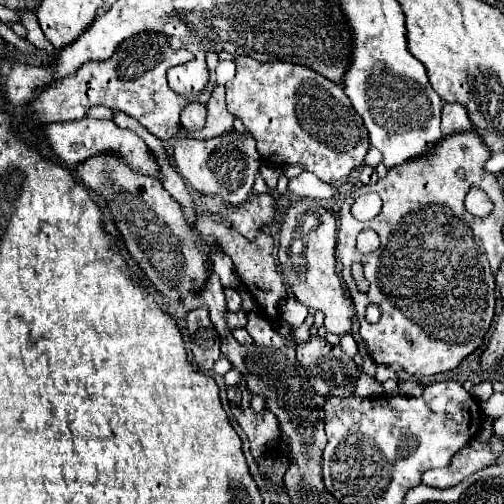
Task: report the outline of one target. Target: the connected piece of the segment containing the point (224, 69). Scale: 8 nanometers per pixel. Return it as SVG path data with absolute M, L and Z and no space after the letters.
M225 60L219 61L219 67L216 68L217 83L225 85L227 81L233 79L236 73L235 61Z

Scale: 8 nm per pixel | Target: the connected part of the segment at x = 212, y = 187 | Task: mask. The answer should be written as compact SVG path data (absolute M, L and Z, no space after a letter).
M235 127L207 141L197 141L187 137L177 139L173 145L173 157L189 189L199 193L221 195L231 205L239 205L249 197L255 183L255 175L261 167L261 155L255 147L255 137L249 131L241 133Z

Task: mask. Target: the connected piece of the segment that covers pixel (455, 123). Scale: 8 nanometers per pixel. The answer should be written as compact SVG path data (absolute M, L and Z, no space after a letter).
M445 103L445 107L443 107L441 131L443 131L443 135L453 135L453 133L471 131L471 121L467 119L467 111L465 111L463 105Z

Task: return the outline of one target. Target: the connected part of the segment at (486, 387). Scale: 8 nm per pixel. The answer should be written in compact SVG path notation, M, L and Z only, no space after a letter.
M482 381L475 385L470 393L479 401L486 401L493 394L492 383L489 381Z

